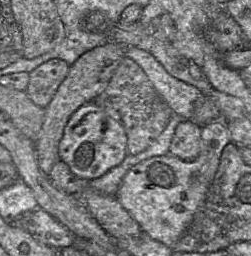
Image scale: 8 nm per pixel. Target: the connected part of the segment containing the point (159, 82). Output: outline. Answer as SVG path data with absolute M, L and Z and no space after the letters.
M126 47L125 56L134 60L145 72L157 93L184 120L193 115L199 89L171 76L163 65L148 51Z

